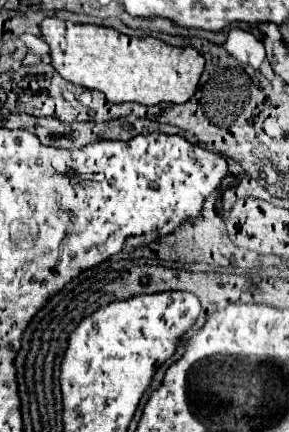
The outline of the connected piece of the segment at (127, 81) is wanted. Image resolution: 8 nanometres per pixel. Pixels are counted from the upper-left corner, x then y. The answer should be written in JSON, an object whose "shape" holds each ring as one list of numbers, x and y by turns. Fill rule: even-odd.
{"shape":[[44,19,40,23,42,39,50,45,50,57,56,71,70,83,86,87,90,91,100,91,110,103,136,101,140,105,158,103,186,103,200,85,200,75,204,73,204,57,192,47,172,47,154,37,128,37,110,27,98,25,76,25,62,19]]}

